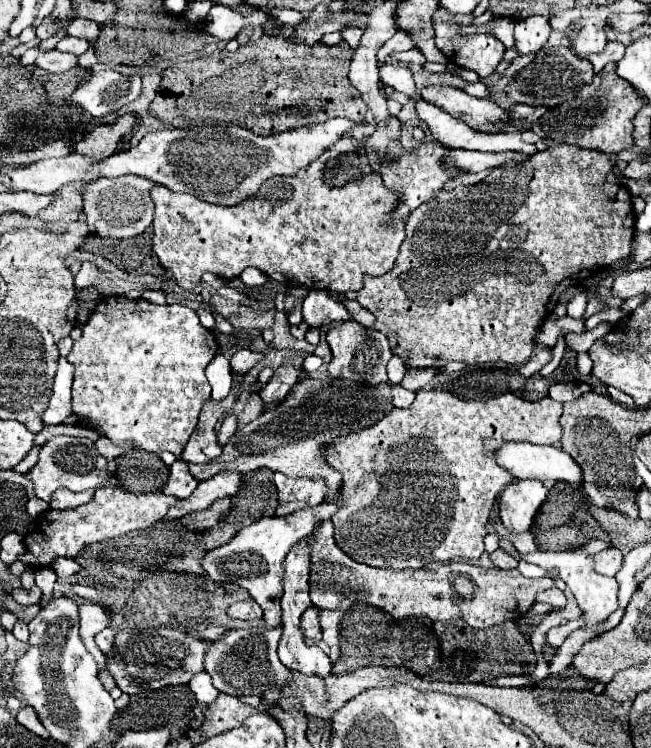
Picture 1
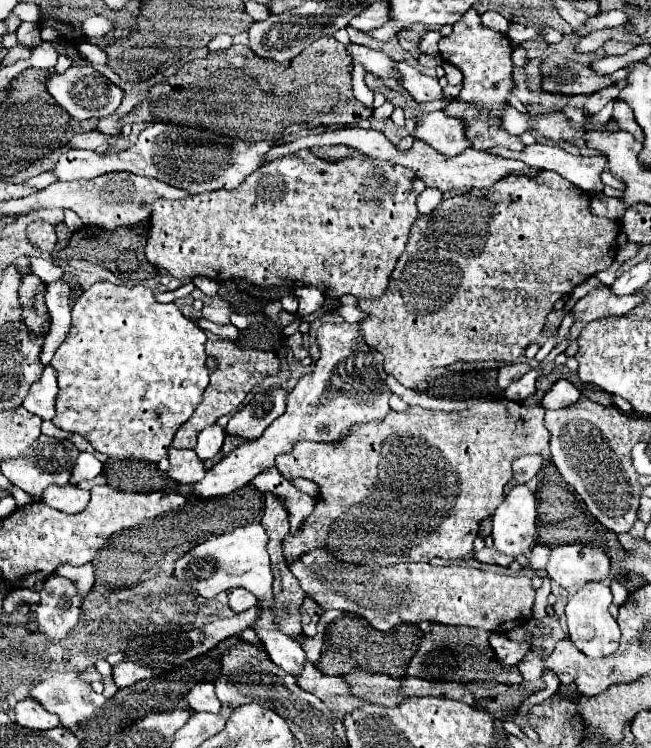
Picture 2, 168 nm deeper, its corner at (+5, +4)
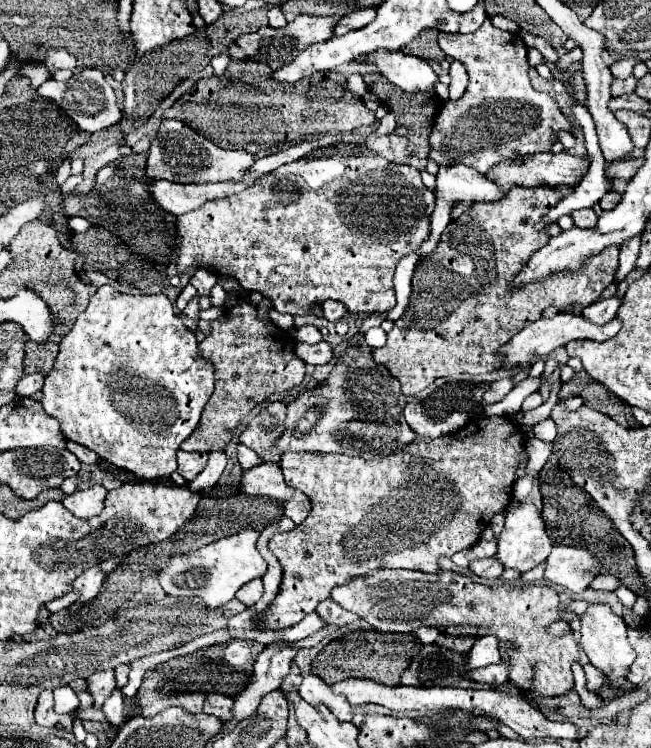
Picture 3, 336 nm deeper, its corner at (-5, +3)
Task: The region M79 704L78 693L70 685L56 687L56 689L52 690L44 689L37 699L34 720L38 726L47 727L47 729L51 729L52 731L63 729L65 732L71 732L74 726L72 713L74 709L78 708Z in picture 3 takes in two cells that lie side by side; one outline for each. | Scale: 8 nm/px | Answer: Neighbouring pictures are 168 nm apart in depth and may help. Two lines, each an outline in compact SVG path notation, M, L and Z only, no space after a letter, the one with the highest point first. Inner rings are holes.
M64 685L52 689L54 694L54 709L59 714L72 714L78 708L80 701L78 693L70 685Z
M44 689L44 691L41 691L41 694L39 694L39 698L37 699L37 704L34 710L34 720L38 726L43 728L47 727L47 729L51 729L52 731L63 729L65 732L71 732L74 726L72 714L59 714L55 712L54 694L50 689Z

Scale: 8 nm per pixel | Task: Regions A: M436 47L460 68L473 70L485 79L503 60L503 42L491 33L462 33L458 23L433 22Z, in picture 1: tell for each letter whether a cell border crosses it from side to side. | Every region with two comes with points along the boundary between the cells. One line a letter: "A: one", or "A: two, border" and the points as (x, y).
A: one

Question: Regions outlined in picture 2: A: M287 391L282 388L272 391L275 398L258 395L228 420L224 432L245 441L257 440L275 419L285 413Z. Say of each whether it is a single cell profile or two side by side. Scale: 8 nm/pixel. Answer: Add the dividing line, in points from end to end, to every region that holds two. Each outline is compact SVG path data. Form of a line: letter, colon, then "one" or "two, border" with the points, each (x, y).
A: one

